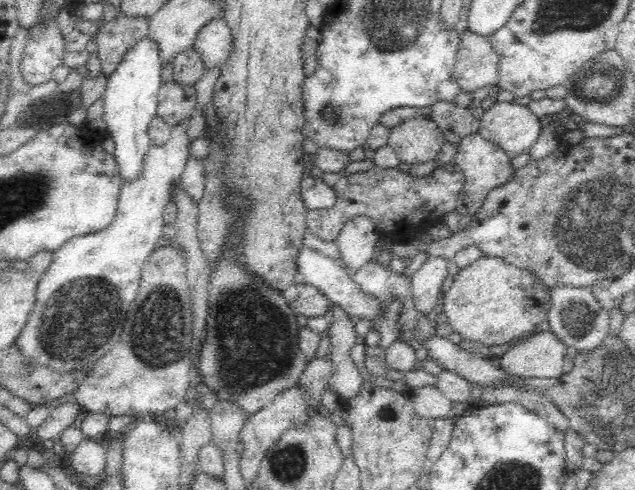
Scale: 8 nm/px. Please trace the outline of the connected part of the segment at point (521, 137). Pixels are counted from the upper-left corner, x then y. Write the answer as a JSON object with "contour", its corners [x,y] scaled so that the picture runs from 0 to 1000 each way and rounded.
{"contour":[[[791,206],[761,231],[753,271],[806,324],[838,308],[852,267],[850,241],[831,216]]]}

